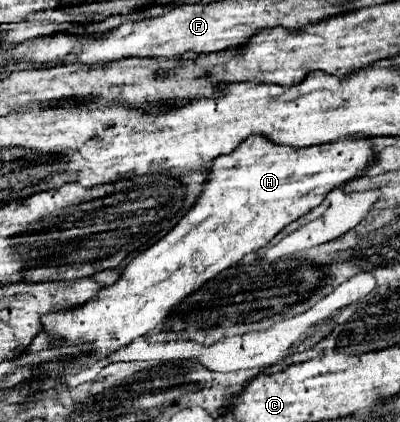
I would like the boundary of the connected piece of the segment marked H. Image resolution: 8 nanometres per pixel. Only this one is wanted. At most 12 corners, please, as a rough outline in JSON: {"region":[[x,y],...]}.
{"region":[[370,137],[212,161],[198,201],[18,359],[144,337],[374,161]]}

